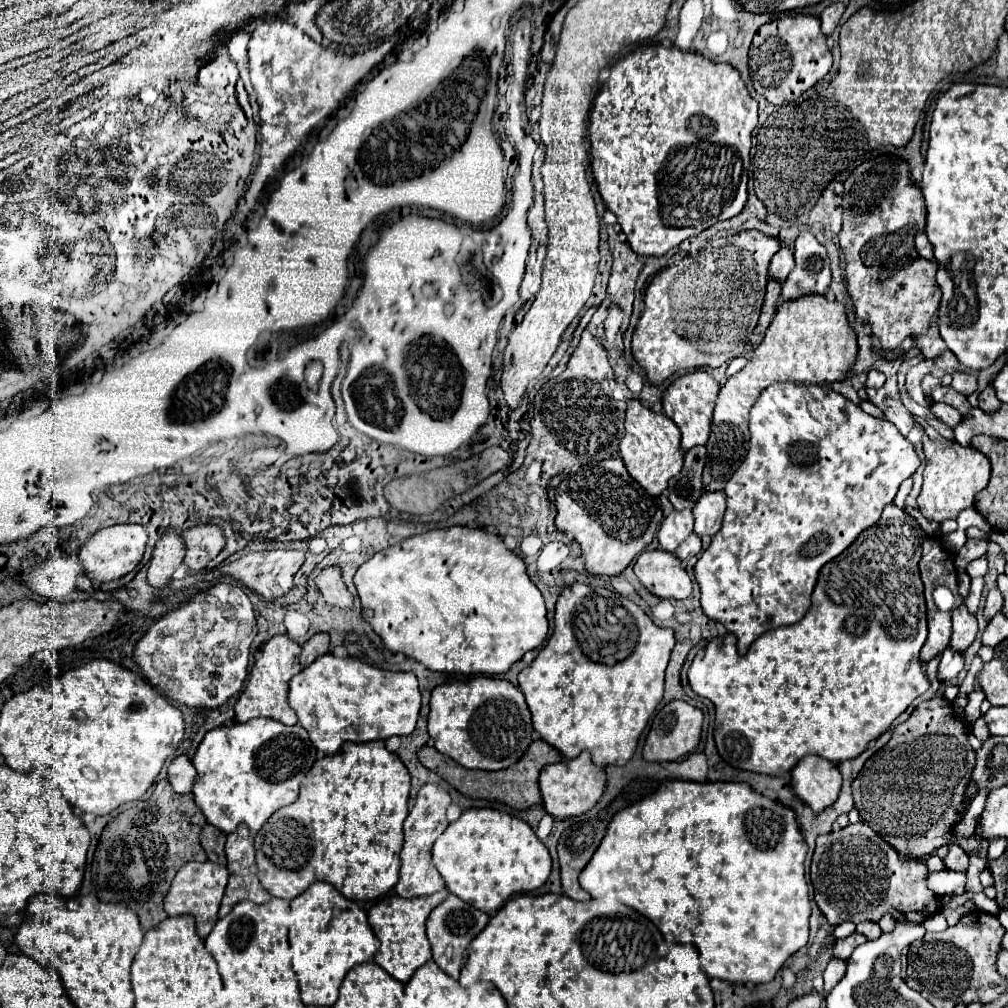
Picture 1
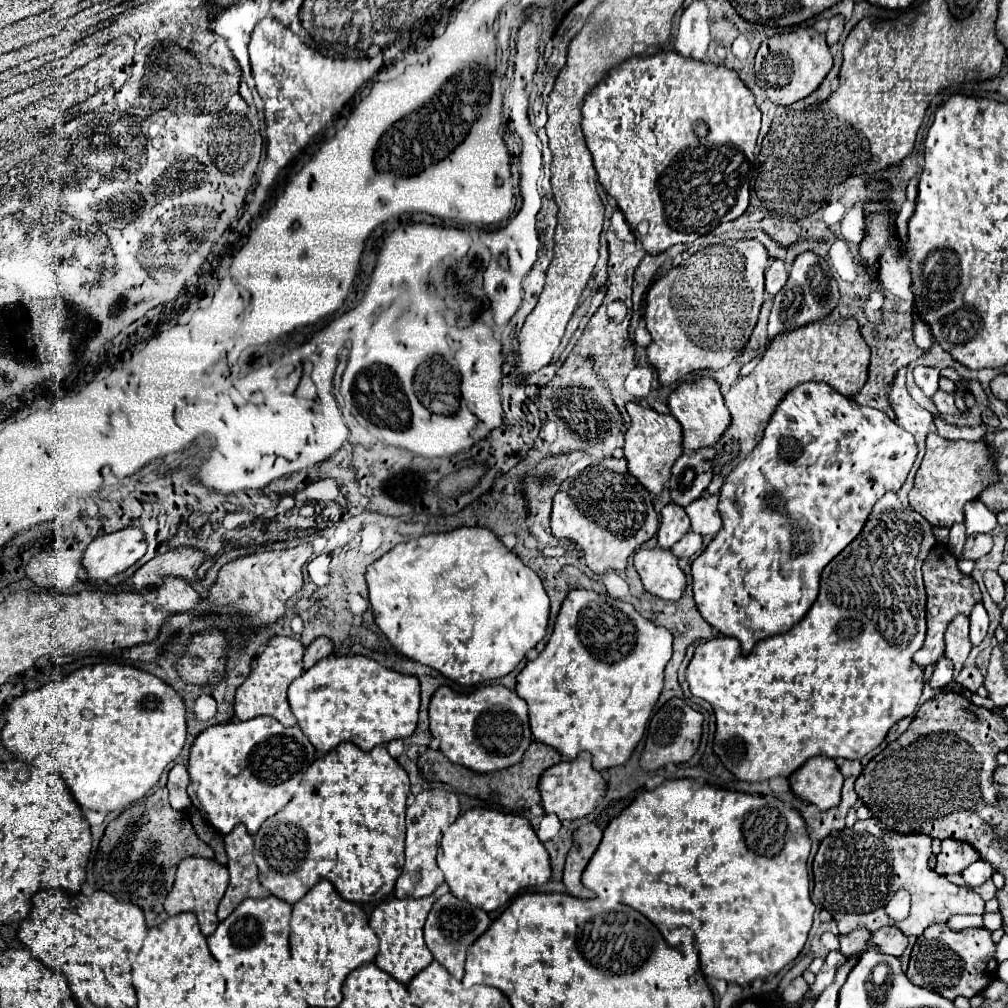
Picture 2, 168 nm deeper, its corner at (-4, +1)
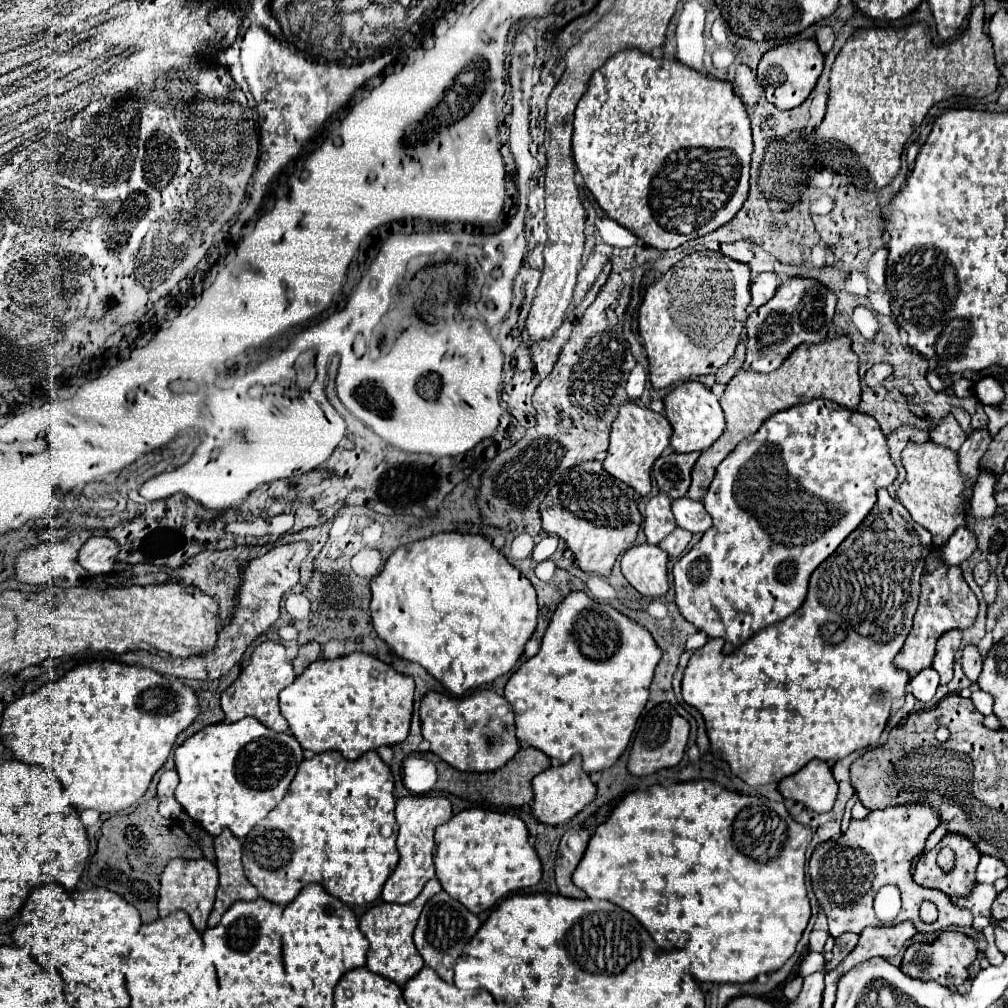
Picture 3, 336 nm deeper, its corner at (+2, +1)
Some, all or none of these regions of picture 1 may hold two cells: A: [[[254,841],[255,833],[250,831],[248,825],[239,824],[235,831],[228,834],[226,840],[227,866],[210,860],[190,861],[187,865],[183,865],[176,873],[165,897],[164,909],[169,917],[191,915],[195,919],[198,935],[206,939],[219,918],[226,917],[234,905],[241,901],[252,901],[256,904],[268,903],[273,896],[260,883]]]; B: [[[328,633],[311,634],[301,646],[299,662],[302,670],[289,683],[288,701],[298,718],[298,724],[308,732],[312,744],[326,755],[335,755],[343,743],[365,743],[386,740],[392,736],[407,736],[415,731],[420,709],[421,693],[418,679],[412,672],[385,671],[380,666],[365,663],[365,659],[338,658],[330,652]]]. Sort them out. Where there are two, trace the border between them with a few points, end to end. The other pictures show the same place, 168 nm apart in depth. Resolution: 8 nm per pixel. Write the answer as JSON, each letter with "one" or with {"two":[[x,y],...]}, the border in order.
{"A":{"two":[[227,866],[228,878],[217,912],[219,917]]},"B":{"two":[[329,651],[318,656],[302,668]]}}

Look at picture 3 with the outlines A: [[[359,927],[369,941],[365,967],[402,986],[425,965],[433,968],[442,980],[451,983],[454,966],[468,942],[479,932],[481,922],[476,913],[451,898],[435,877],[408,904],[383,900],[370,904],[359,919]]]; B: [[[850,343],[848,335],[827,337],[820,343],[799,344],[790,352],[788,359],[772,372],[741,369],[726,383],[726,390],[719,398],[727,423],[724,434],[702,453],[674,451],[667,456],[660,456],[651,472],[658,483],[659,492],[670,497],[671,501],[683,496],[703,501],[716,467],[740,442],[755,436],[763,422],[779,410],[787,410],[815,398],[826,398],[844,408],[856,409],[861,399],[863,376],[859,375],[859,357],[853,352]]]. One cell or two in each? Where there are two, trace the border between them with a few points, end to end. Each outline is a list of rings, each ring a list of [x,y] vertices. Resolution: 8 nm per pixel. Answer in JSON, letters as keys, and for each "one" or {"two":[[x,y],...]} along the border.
{"A":{"two":[[442,890],[432,895],[425,902],[412,932],[413,944],[425,964]]},"B":{"two":[[701,453],[690,472],[690,484],[686,492],[687,495]]}}

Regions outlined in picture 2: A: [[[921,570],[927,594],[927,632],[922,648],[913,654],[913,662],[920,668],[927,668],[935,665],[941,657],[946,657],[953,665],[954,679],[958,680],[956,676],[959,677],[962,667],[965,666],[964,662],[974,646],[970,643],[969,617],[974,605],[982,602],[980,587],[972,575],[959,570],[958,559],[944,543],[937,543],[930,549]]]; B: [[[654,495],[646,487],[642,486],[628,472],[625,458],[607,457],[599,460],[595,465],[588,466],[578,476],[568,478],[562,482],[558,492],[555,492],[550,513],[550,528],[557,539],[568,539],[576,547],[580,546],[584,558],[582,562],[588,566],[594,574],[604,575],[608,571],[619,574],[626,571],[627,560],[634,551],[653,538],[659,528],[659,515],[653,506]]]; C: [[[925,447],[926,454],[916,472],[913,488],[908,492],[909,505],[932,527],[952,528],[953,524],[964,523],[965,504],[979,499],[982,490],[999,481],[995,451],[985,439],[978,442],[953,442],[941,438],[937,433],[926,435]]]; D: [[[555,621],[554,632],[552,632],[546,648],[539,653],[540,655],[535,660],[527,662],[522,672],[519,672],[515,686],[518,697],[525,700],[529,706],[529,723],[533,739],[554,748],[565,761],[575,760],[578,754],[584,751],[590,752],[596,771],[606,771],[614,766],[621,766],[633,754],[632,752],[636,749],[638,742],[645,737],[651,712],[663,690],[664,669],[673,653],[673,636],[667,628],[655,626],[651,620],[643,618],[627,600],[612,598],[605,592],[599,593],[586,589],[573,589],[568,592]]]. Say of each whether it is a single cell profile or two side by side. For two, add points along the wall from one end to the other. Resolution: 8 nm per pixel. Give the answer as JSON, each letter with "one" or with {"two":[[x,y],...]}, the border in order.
{"A":{"two":[[969,616],[963,614],[956,615],[945,627],[943,656]]},"B":"one","C":"one","D":"one"}

